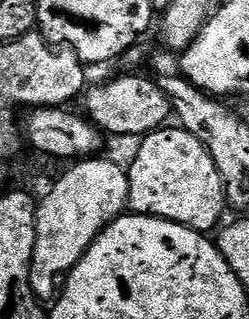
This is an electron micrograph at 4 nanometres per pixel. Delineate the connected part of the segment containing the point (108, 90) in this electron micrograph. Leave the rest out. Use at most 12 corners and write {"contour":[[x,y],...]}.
{"contour":[[123,72],[82,95],[104,135],[134,140],[172,117],[162,85]]}

